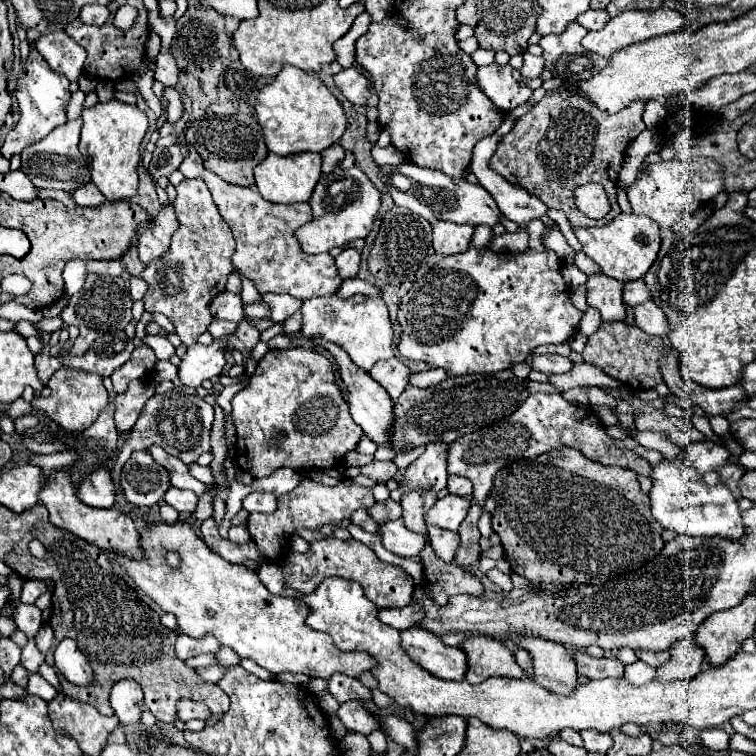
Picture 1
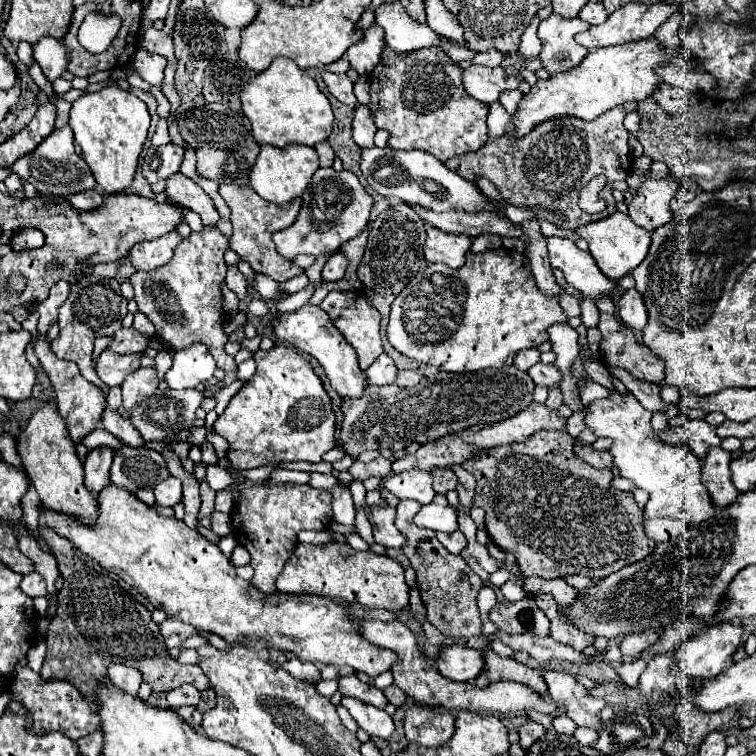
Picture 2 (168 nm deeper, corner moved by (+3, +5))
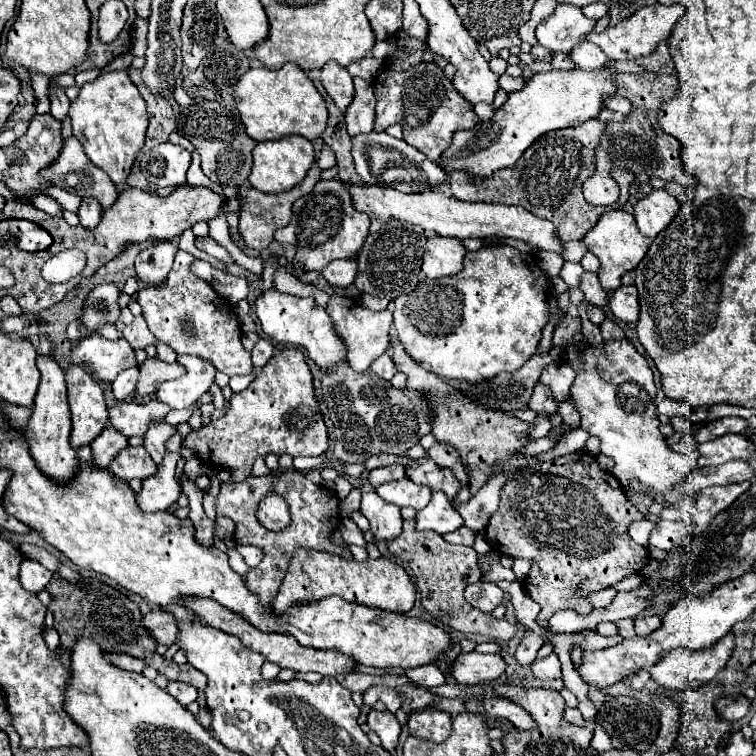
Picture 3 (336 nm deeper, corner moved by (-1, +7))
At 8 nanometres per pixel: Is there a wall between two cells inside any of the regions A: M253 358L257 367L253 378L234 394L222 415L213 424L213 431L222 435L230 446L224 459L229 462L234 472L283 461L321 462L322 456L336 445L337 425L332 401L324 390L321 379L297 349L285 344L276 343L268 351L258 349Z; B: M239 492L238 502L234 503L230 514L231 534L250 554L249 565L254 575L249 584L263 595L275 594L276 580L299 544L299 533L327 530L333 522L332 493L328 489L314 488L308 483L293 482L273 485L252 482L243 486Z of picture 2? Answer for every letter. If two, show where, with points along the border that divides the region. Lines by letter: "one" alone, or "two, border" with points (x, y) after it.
A: one
B: one

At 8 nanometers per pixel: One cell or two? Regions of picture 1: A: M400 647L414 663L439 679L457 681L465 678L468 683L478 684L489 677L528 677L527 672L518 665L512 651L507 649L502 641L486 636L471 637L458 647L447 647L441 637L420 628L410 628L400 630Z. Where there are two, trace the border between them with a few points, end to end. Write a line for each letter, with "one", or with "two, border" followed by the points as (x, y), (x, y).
A: two, border (458, 646), (465, 655), (465, 677)

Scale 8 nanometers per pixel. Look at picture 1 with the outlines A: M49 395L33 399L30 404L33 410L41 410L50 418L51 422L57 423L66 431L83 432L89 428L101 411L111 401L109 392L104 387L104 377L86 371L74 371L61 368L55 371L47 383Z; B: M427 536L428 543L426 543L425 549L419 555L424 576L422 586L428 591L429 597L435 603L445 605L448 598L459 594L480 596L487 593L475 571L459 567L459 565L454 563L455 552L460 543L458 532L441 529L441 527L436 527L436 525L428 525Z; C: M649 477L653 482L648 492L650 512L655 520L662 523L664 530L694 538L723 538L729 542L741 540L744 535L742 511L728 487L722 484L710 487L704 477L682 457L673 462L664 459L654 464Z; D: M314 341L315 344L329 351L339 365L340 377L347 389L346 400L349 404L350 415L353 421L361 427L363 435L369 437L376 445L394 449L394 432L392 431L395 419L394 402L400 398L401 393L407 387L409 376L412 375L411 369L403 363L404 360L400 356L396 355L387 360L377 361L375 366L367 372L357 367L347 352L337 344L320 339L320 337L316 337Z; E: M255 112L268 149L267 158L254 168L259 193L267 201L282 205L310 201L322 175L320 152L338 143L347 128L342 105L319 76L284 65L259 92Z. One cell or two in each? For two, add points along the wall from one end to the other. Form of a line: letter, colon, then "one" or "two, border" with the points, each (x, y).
A: one
B: two, border (429, 541), (433, 552), (442, 561), (453, 562)
C: one
D: two, border (368, 372), (382, 387), (394, 401)
E: two, border (268, 152), (275, 152), (280, 155), (303, 151), (319, 153)

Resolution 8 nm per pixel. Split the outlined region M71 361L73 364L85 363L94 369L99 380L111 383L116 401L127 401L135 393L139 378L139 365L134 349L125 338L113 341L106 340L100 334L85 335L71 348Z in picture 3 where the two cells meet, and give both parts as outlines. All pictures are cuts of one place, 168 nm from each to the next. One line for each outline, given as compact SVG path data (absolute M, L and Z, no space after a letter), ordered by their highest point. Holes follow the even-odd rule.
M98 333L87 334L73 345L71 361L91 366L99 380L109 383L127 368L139 367L135 351L125 338L112 342Z
M139 367L127 368L111 382L116 401L127 401L135 393L139 378Z

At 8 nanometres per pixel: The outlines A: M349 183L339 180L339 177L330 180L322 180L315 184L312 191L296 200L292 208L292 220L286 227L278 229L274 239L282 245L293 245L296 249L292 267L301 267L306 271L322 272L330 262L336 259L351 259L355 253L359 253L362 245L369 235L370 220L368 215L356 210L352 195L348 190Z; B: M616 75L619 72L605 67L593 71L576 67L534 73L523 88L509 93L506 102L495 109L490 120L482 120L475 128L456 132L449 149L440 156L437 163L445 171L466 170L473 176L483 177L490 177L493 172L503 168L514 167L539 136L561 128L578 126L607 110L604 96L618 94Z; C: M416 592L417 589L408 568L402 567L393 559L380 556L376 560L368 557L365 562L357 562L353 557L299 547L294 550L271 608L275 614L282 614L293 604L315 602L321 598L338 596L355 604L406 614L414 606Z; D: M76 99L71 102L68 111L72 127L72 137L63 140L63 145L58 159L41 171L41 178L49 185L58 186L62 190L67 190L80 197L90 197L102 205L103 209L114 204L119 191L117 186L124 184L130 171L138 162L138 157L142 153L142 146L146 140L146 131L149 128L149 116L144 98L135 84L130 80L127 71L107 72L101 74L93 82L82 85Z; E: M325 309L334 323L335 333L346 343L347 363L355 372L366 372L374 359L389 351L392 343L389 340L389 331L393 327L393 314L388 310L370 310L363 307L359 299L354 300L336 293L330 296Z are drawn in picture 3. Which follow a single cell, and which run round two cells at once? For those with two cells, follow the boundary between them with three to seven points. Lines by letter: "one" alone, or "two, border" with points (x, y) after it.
A: one
B: one
C: one
D: two, border (72, 135), (81, 143), (85, 155), (116, 186)
E: one

